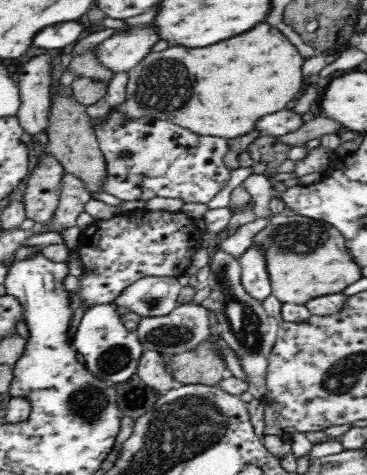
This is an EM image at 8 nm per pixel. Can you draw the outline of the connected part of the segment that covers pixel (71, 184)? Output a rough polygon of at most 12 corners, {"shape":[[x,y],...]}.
{"shape":[[64,171],[51,224],[74,226],[91,199],[78,175]]}

